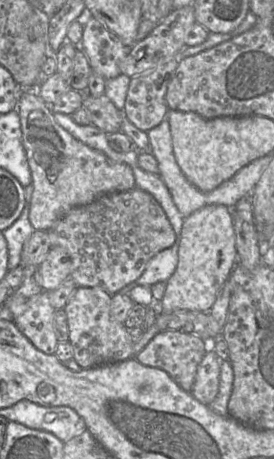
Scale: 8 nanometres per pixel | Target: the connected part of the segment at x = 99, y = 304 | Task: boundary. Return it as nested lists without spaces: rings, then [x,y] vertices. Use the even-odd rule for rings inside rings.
[[[77,287],[65,308],[69,327],[69,342],[73,348],[73,359],[81,368],[93,368],[117,363],[134,357],[129,330],[123,323],[111,317],[111,298],[100,288]]]

